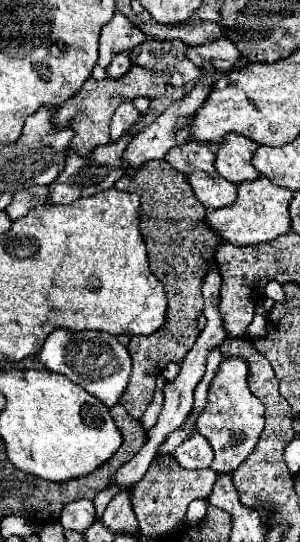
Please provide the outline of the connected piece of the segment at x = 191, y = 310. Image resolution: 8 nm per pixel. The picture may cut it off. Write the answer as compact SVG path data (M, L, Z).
M163 159L145 163L145 167L139 167L133 175L123 175L115 183L115 189L141 195L139 231L147 245L151 273L161 281L169 301L165 325L153 335L131 337L127 345L133 371L119 403L129 411L129 415L139 419L153 399L157 375L169 361L181 363L199 335L197 315L203 309L201 279L207 273L207 261L215 255L219 237L207 227L205 207L195 199L187 179Z

